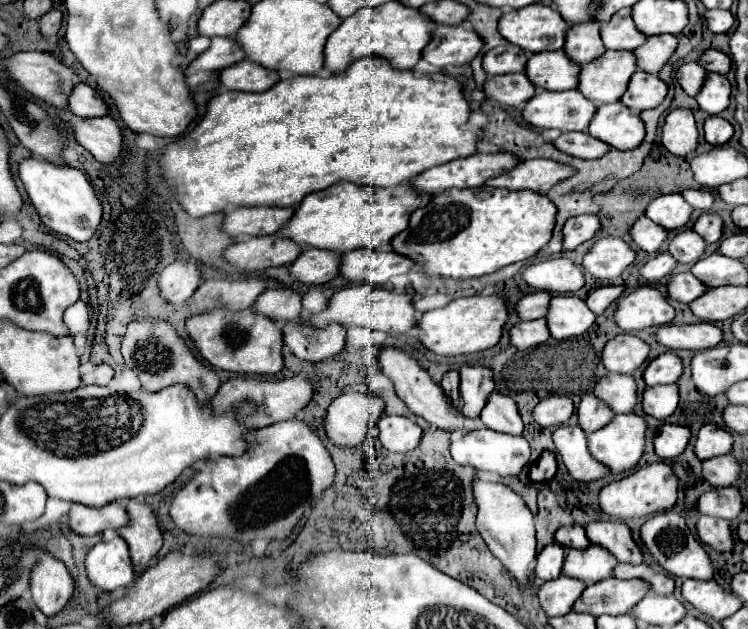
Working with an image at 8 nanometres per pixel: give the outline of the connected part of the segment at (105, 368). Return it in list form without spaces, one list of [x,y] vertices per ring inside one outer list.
[[[98,365],[98,367],[94,367],[94,371],[88,379],[92,385],[108,385],[112,377],[114,377],[114,369],[110,365]]]

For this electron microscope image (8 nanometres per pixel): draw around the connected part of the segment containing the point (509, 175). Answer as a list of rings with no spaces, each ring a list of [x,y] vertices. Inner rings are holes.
[[[530,159],[530,161],[520,161],[514,169],[488,179],[484,185],[486,187],[504,187],[510,191],[522,191],[530,189],[536,193],[546,193],[552,185],[568,179],[574,169],[568,165],[560,165],[556,161],[548,159]]]

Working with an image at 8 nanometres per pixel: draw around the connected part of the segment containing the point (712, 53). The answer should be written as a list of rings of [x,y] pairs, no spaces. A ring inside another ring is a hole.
[[[706,49],[698,63],[706,69],[706,71],[714,71],[714,73],[720,73],[720,75],[726,75],[728,69],[730,69],[730,57],[718,49]]]

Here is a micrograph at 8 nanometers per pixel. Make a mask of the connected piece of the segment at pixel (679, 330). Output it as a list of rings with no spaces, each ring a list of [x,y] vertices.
[[[710,323],[696,325],[660,325],[654,331],[654,337],[660,345],[668,349],[710,349],[722,341],[722,331]]]

